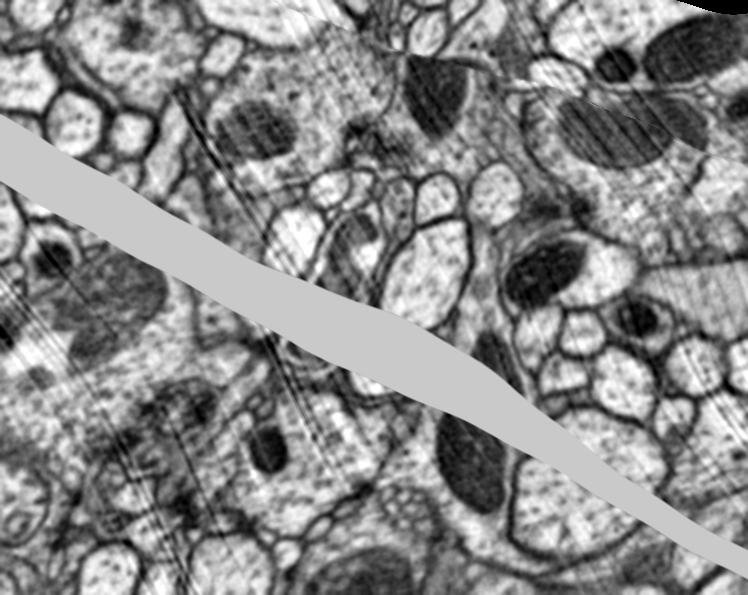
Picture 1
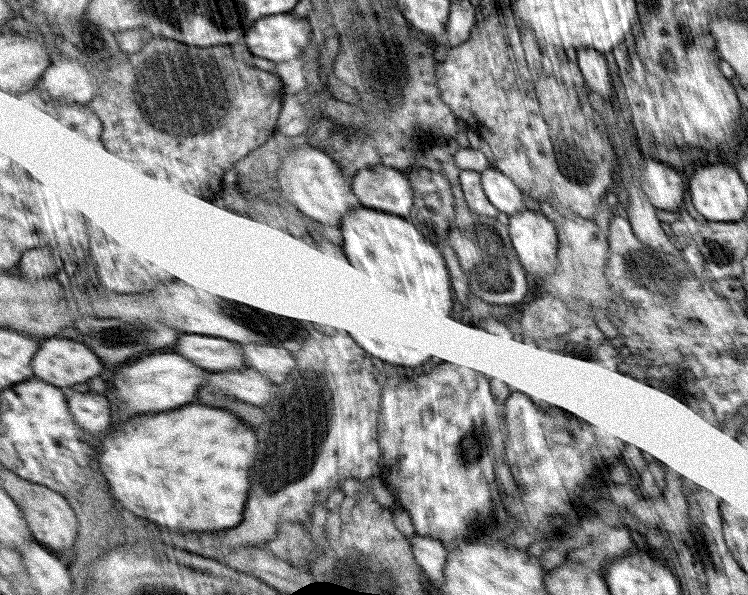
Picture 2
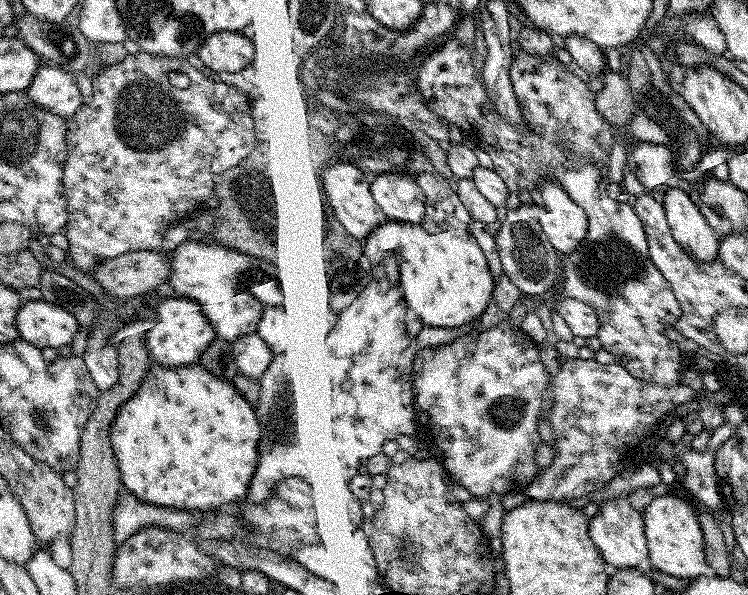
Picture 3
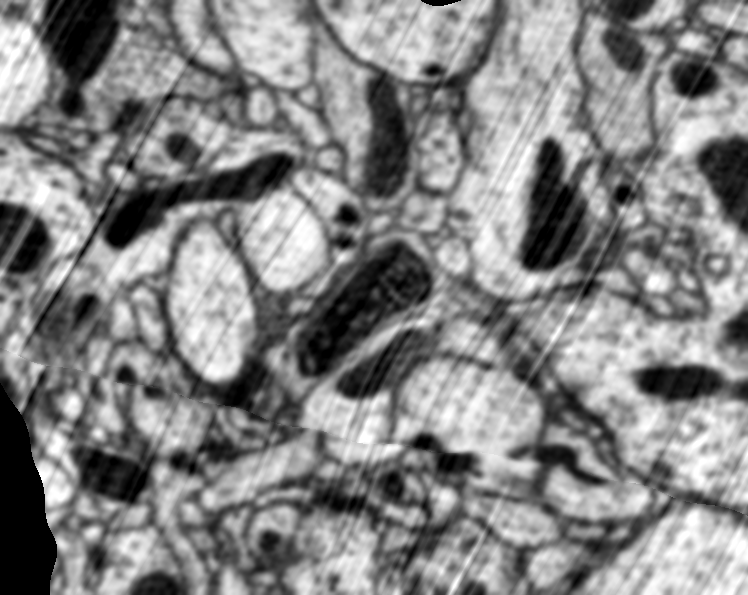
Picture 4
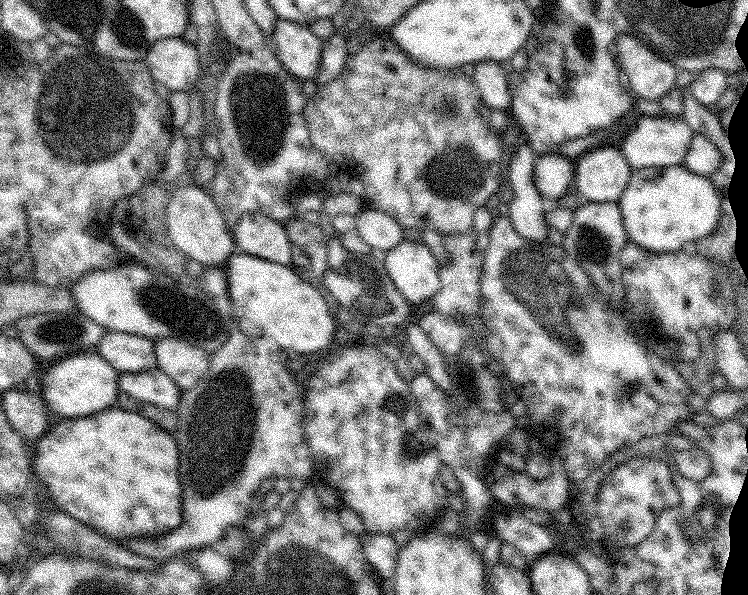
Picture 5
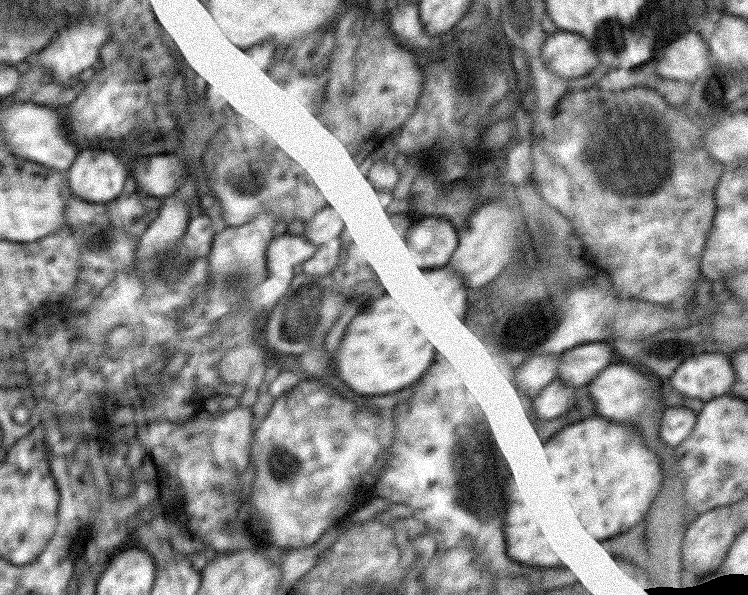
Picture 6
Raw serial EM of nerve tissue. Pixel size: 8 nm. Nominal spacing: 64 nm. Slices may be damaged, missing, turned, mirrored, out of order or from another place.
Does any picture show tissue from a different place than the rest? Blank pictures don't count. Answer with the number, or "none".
4

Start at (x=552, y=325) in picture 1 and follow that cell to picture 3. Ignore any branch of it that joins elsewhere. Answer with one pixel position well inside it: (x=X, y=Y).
(x=277, y=327)

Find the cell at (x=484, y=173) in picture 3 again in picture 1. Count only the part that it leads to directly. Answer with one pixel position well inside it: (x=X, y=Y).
(x=330, y=190)

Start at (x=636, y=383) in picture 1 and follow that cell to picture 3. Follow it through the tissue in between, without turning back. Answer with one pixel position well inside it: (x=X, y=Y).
(x=181, y=339)

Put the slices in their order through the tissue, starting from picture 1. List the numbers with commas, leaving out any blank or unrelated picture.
1, 5, 2, 6, 3

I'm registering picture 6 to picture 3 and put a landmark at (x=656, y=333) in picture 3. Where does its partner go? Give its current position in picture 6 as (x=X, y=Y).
(x=172, y=368)

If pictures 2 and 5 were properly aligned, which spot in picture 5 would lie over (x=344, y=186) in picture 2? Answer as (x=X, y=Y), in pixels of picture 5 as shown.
(x=229, y=234)

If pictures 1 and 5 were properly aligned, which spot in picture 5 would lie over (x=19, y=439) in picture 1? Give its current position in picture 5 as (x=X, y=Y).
(x=633, y=444)

